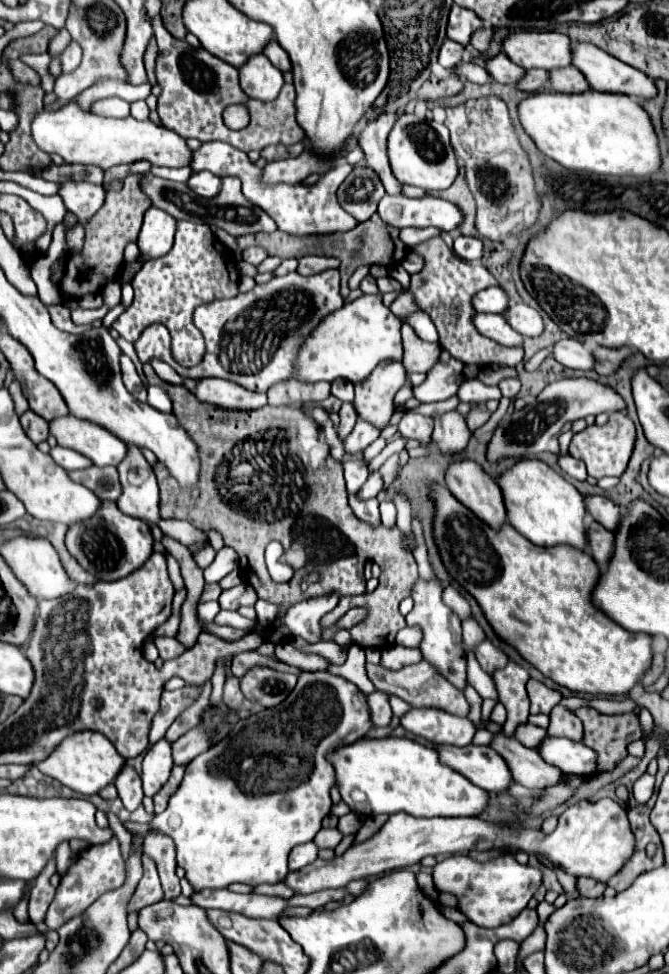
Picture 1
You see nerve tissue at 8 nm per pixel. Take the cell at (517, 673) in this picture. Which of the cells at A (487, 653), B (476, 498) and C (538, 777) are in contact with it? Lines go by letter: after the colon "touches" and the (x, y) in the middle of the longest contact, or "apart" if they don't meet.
A: touches (500, 667)
B: apart
C: touches (504, 735)

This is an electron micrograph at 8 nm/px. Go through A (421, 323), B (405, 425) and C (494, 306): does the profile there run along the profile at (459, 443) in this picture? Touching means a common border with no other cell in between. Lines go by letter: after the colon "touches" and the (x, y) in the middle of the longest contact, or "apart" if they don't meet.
A: apart
B: touches (433, 426)
C: apart

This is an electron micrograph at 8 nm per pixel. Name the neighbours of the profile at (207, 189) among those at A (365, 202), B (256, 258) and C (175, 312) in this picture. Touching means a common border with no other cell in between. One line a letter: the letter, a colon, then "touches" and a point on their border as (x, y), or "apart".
A: apart
B: apart
C: apart

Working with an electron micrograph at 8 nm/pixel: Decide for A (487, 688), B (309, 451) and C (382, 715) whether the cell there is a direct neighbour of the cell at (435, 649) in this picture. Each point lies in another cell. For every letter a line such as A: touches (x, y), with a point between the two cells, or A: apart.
A: touches (465, 667)
B: touches (412, 586)
C: apart

